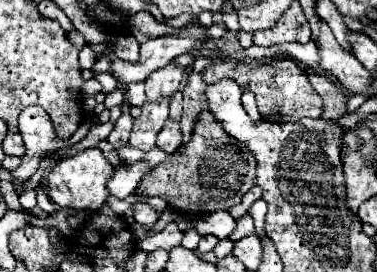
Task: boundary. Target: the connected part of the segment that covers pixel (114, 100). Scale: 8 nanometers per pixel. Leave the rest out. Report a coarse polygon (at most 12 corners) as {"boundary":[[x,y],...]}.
{"boundary":[[117,84],[105,98],[105,108],[121,106],[125,98],[125,86]]}

